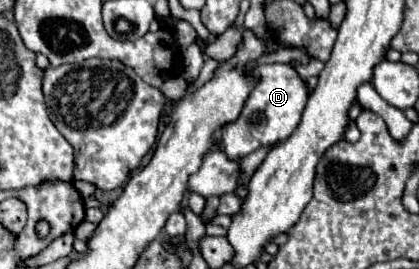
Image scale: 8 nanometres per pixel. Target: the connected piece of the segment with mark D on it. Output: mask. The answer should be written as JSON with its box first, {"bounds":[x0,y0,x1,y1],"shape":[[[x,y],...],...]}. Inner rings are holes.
{"bounds":[221,63,309,161],"shape":[[[285,63],[255,65],[247,69],[245,75],[255,79],[255,87],[249,93],[241,115],[235,121],[225,123],[221,127],[223,151],[227,153],[229,159],[235,159],[235,161],[253,153],[259,147],[273,145],[273,143],[287,139],[299,125],[303,107],[309,97],[305,81],[297,75],[297,71],[291,65],[285,65]]]}

